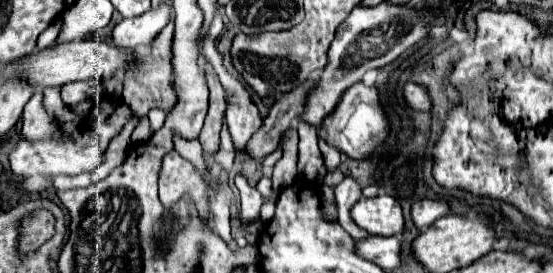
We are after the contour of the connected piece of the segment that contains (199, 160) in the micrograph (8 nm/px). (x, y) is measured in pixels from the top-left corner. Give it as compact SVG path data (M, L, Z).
M174 134L174 150L184 156L186 160L192 160L196 168L202 172L204 180L212 180L210 172L208 172L208 164L203 156L202 145L198 140L184 140L182 136Z

